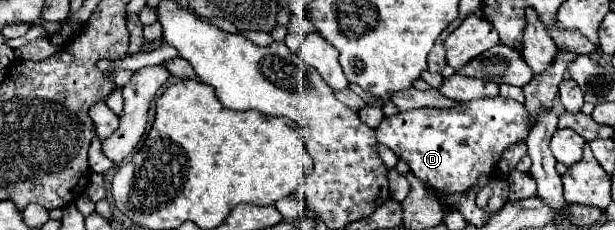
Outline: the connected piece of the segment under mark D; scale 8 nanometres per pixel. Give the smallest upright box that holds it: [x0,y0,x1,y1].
[377,97,531,195]

